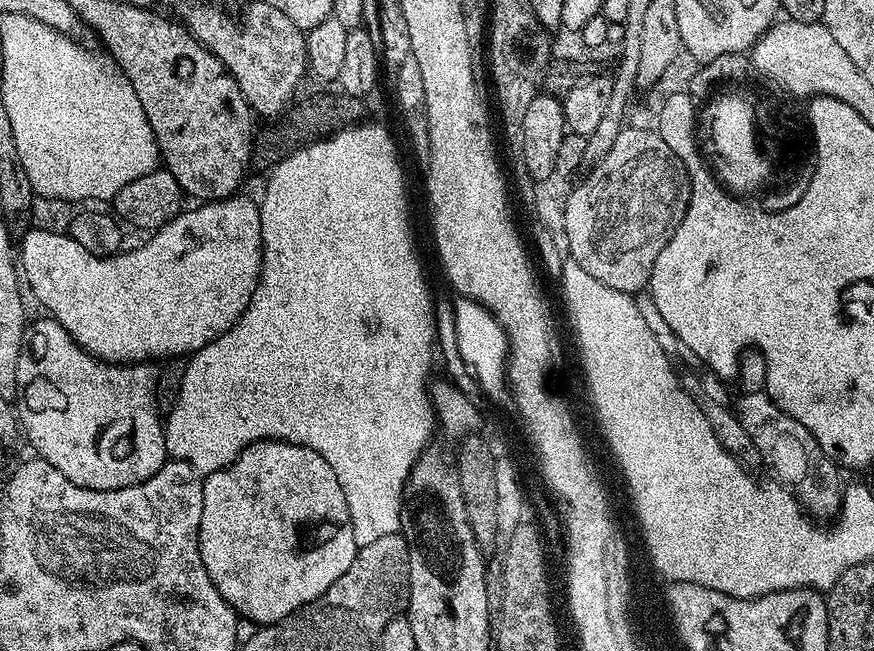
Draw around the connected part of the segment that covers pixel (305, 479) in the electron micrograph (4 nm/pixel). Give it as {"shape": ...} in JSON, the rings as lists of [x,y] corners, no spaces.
{"shape":[[[259,440],[242,450],[242,454],[230,466],[217,472],[209,472],[203,477],[204,489],[202,490],[202,522],[200,523],[200,553],[202,562],[206,566],[206,574],[214,582],[218,594],[230,607],[236,611],[237,617],[253,620],[253,625],[276,624],[284,620],[290,613],[298,611],[305,604],[314,602],[330,586],[350,570],[350,562],[356,557],[356,543],[354,542],[354,526],[350,522],[350,506],[346,506],[346,494],[342,494],[342,486],[338,486],[338,477],[334,470],[330,470],[330,462],[322,458],[314,450],[306,446],[288,444],[284,440]]]}

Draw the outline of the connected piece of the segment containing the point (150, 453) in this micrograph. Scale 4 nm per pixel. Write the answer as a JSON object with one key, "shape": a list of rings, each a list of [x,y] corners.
{"shape":[[[43,318],[27,325],[24,330],[24,341],[18,354],[18,374],[16,375],[16,387],[18,389],[18,424],[28,435],[28,440],[32,443],[32,448],[39,459],[50,462],[54,470],[59,470],[61,474],[66,474],[74,486],[82,486],[90,490],[122,490],[126,486],[134,486],[146,482],[169,459],[164,441],[164,425],[161,413],[156,406],[156,373],[155,367],[151,368],[148,362],[133,362],[130,364],[106,364],[102,360],[95,360],[74,338],[70,338],[68,331],[62,327],[57,320]]]}

